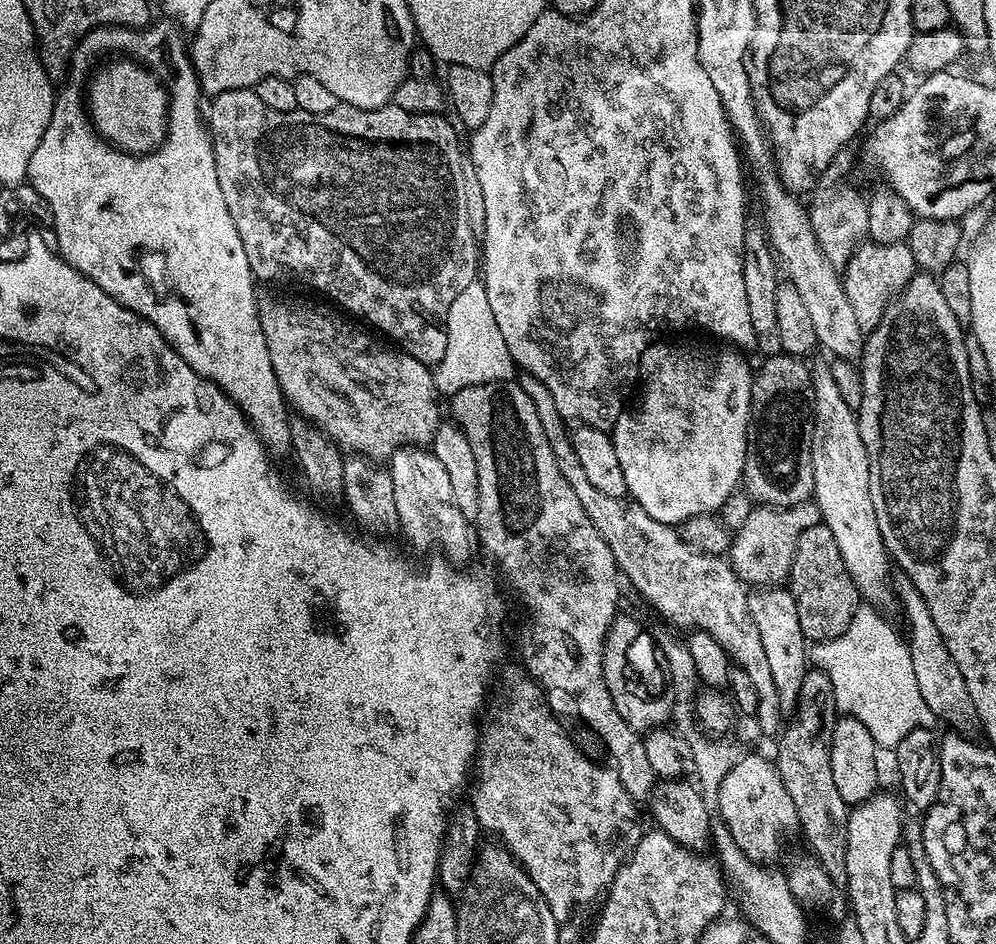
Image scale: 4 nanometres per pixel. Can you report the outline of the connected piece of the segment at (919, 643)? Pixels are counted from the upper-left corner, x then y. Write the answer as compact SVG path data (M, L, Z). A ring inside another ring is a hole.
M900 578L900 581L899 579L895 581L894 592L895 595L898 597L898 604L900 600L901 610L904 611L904 620L906 623L908 623L908 634L906 632L906 643L910 652L910 658L913 659L914 673L916 679L918 680L918 691L922 694L922 697L926 702L926 706L930 708L937 721L941 722L941 720L949 720L949 722L952 723L954 727L956 727L953 729L955 729L957 733L972 734L972 731L974 731L975 728L977 731L978 728L978 710L974 706L974 702L970 702L970 690L966 690L966 678L962 678L962 670L958 670L957 664L954 663L954 658L950 658L950 650L946 650L946 646L942 642L942 634L938 630L937 623L934 622L934 617L930 615L930 606L926 606L926 602L922 598L922 594L918 594L918 590L912 585L911 582L907 580L907 578Z

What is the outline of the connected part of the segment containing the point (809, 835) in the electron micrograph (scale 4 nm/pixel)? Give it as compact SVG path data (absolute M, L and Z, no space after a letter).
M808 670L802 688L798 694L797 704L791 713L792 721L783 725L779 733L780 749L774 755L776 769L780 771L782 782L794 802L796 821L799 831L804 831L808 844L812 847L811 855L824 868L826 874L836 886L847 885L846 878L846 830L848 829L848 813L850 805L842 800L838 794L831 769L831 736L834 734L838 719L838 709L835 704L834 690L831 688L830 678L823 670Z

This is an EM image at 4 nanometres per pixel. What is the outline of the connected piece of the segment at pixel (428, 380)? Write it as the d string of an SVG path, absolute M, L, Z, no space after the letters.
M264 295L259 297L258 307L266 350L270 350L270 362L284 391L285 401L292 408L296 407L295 411L314 427L323 430L341 453L359 454L372 462L384 462L399 448L431 445L442 416L436 405L438 393L429 365L387 343L379 344L375 335L367 336L363 327L355 328L351 319L331 307L323 308L308 300L279 300L276 296Z

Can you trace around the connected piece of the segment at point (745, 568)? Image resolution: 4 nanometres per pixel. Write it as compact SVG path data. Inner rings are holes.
M812 500L789 508L753 507L742 528L731 537L730 563L736 577L744 581L745 585L757 589L783 585L792 575L792 563L796 558L796 547L802 530L821 523L821 520L820 507Z

